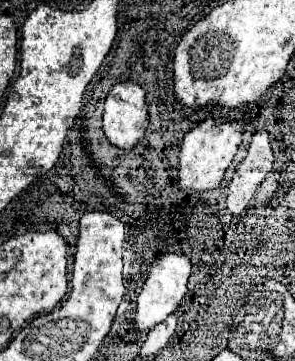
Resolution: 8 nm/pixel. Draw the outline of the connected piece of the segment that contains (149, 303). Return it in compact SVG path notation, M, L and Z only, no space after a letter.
M181 253L162 255L161 259L151 267L151 273L149 273L149 277L143 285L143 291L139 295L139 301L137 301L137 319L135 319L137 331L147 333L157 323L165 321L167 315L179 307L181 299L187 295L189 273L191 273L191 261L189 261L189 257L185 257Z

